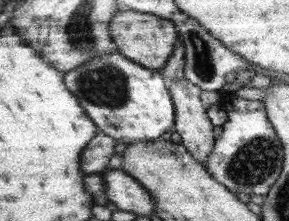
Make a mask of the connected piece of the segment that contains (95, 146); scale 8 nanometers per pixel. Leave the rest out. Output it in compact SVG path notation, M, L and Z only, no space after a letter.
M100 131L96 138L88 144L88 148L82 152L84 155L83 170L90 175L101 174L110 165L110 159L117 154L116 151L116 139Z

